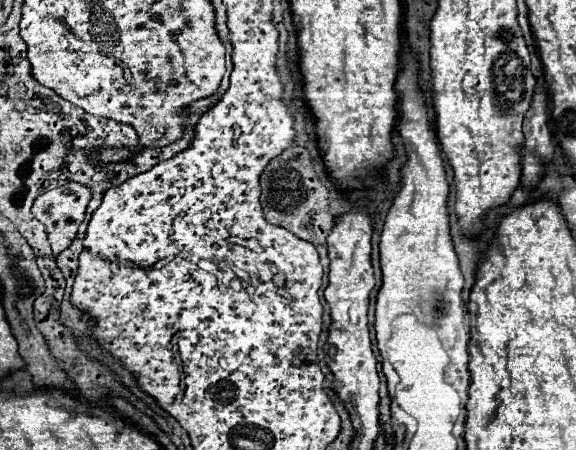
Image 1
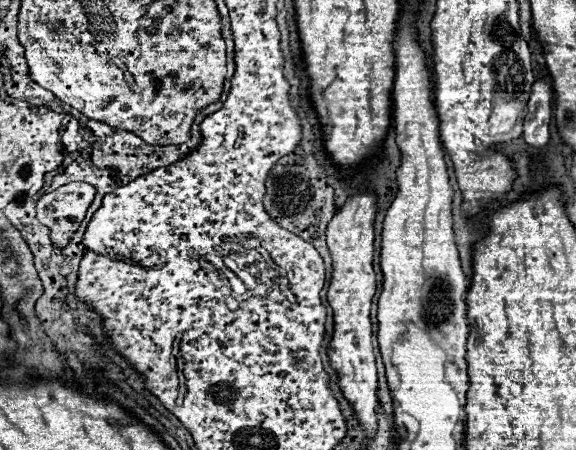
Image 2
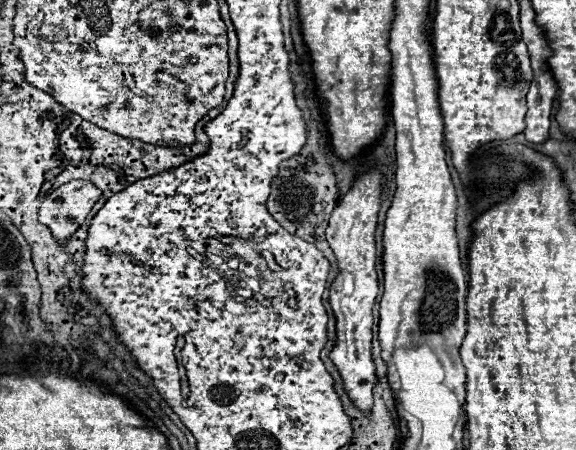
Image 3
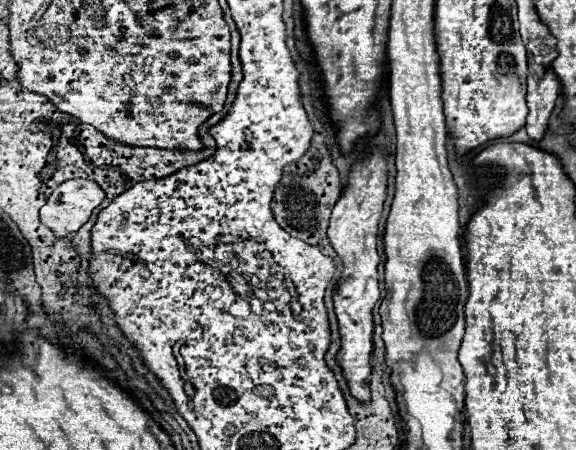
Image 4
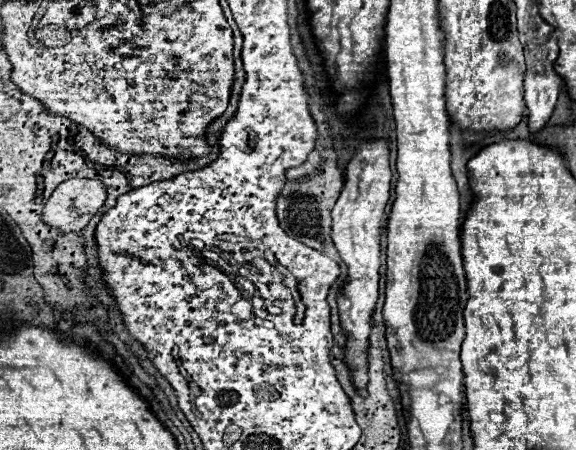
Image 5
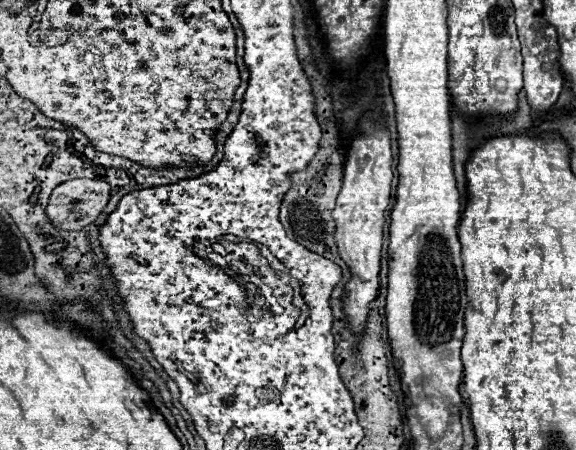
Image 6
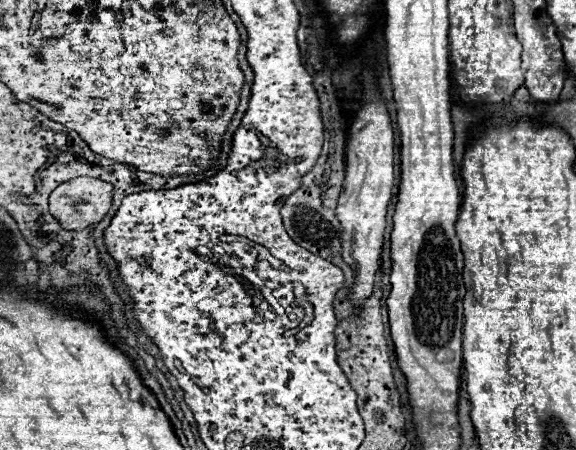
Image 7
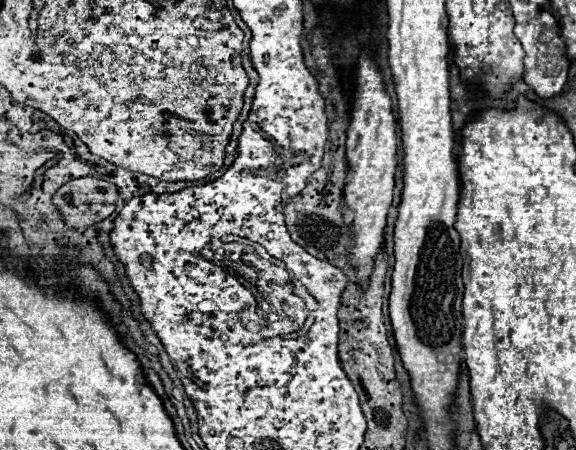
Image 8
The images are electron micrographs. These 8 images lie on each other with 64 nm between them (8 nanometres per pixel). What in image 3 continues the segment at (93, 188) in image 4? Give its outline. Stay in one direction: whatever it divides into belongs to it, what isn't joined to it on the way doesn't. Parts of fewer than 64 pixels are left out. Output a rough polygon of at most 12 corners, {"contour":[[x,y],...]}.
{"contour":[[66,182],[40,204],[38,220],[66,242],[102,192]]}

